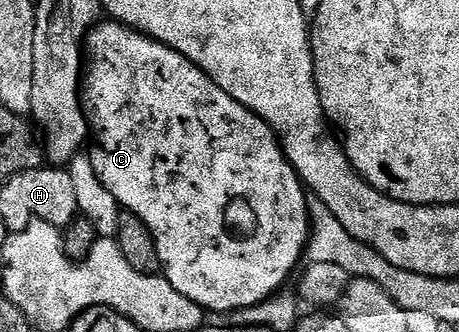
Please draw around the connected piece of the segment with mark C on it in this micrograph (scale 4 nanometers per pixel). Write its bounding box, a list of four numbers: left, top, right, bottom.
[83,22,310,314]

